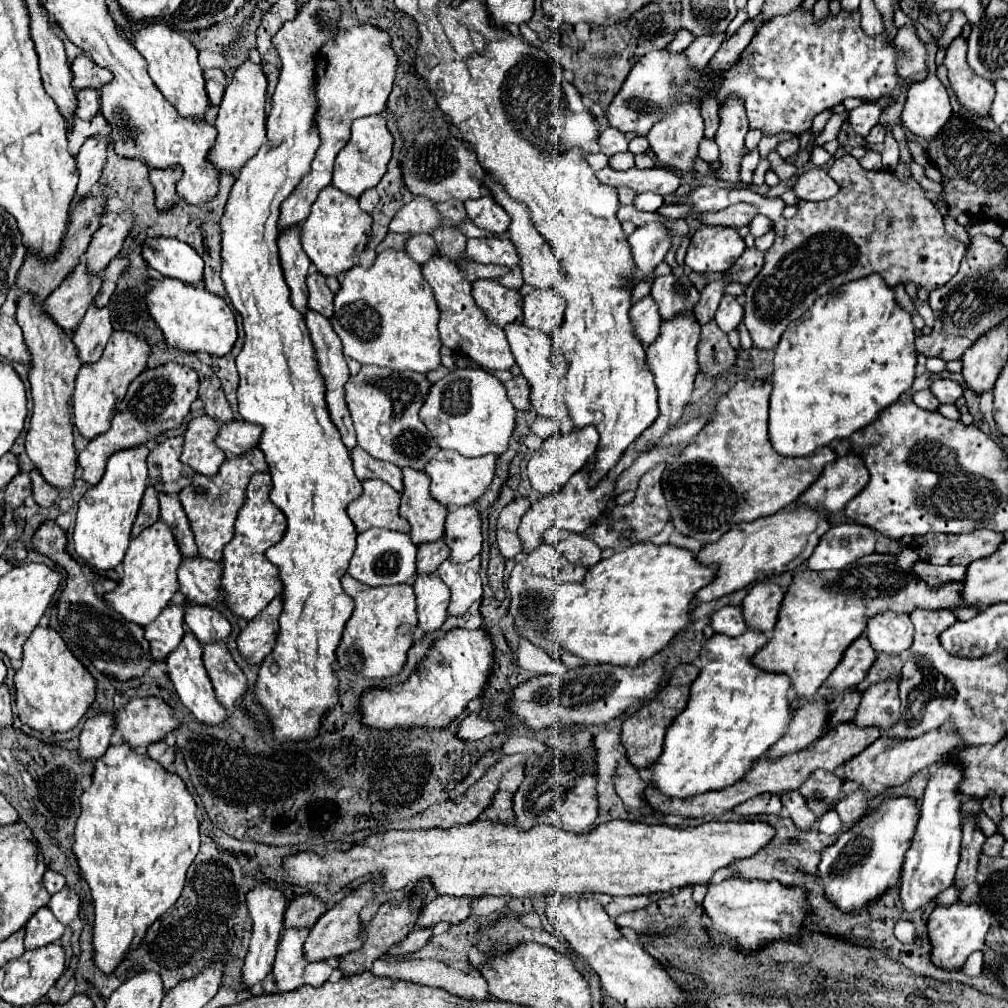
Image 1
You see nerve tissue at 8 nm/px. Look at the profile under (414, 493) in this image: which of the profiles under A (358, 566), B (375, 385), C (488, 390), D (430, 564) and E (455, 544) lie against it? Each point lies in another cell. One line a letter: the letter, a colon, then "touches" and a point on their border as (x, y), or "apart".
A: touches (412, 540)
B: touches (413, 468)
C: apart
D: touches (430, 542)
E: touches (445, 523)

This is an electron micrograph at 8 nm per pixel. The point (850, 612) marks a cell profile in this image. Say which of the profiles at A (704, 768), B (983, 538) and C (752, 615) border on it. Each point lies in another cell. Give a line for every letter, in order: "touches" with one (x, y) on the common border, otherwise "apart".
A: touches (769, 670)
B: touches (914, 551)
C: touches (778, 613)

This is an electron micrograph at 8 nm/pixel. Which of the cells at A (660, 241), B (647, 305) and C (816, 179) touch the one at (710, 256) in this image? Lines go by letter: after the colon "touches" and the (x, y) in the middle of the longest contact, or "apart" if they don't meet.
A: apart
B: apart
C: apart

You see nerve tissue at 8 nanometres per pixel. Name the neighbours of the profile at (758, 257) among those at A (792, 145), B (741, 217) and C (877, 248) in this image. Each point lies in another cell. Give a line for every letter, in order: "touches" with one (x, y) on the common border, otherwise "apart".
A: apart
B: apart
C: touches (760, 270)

